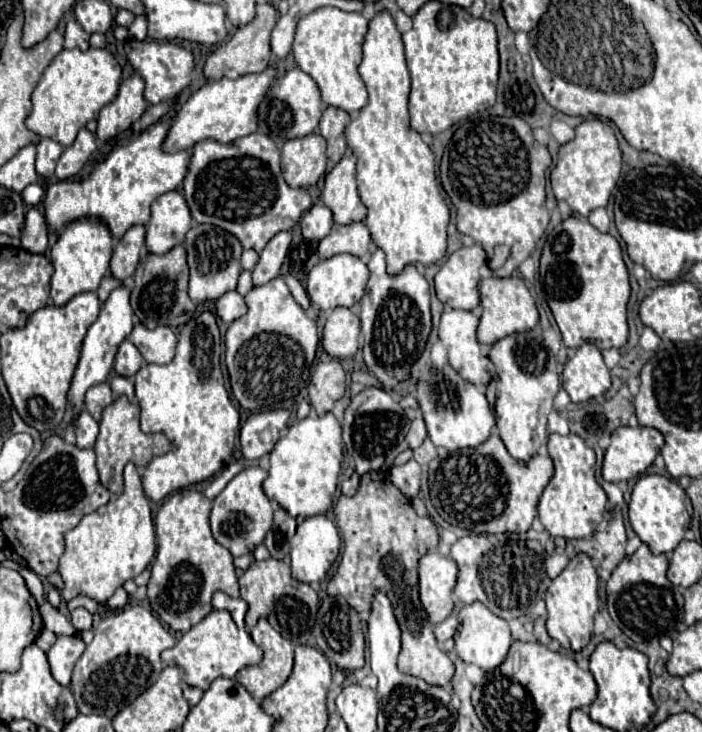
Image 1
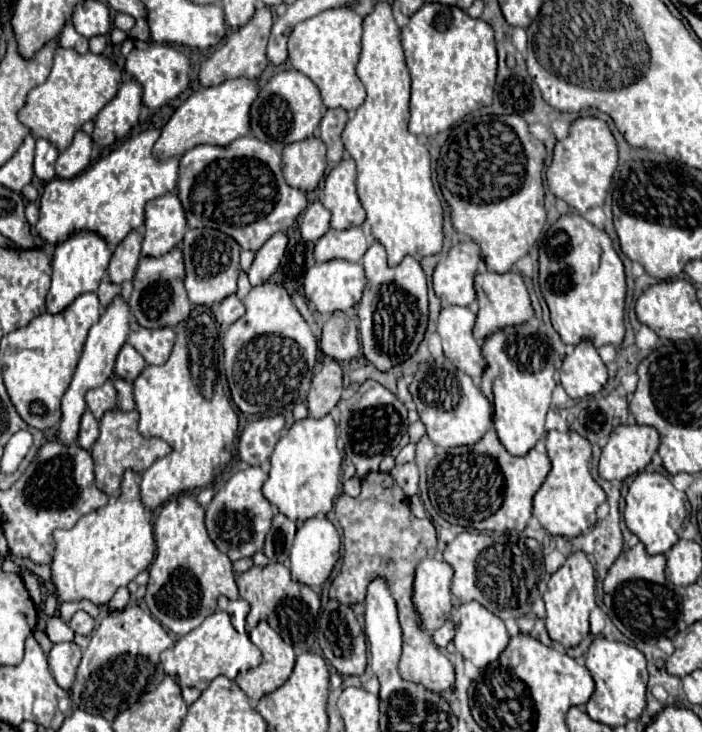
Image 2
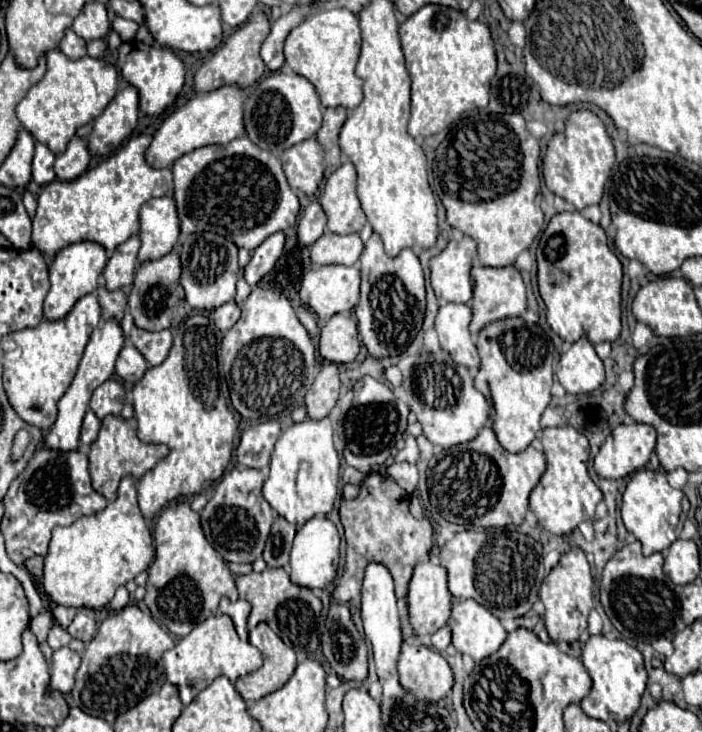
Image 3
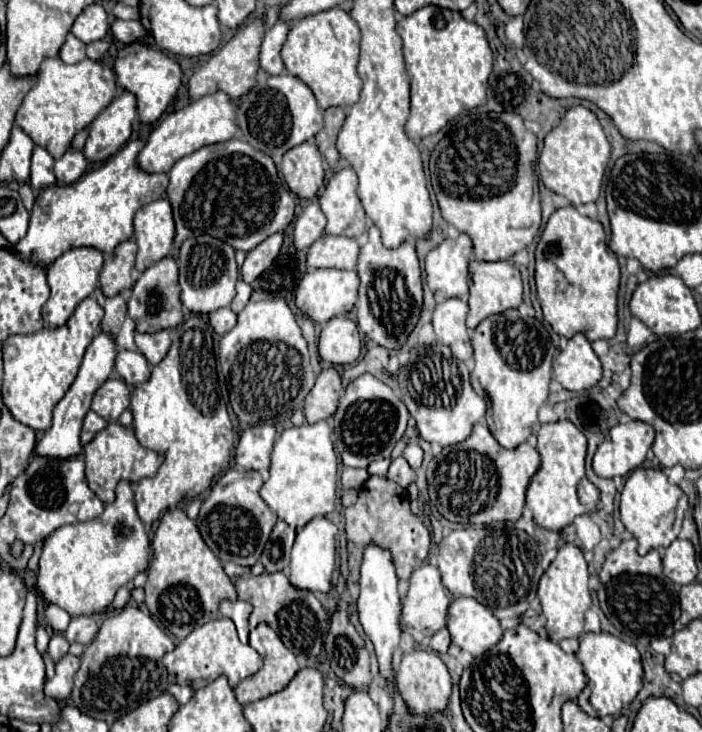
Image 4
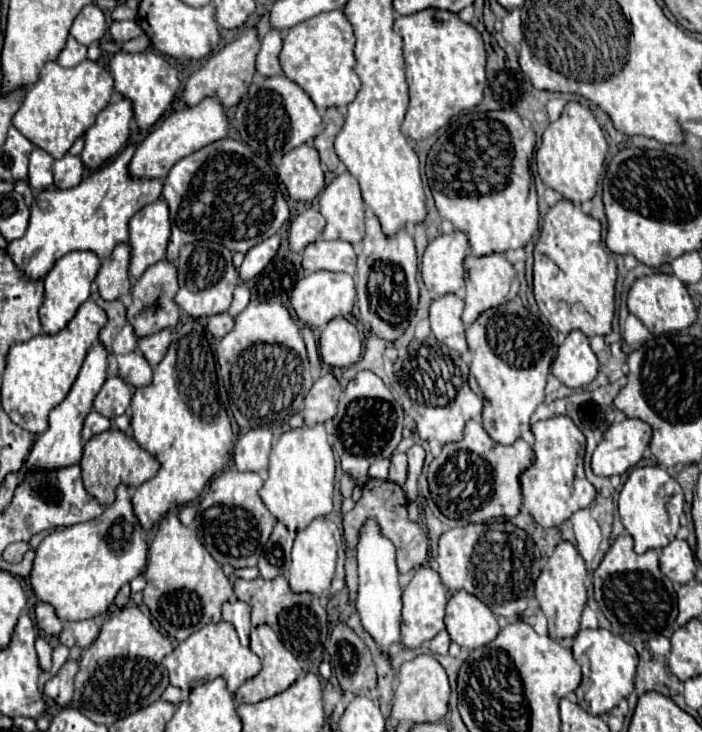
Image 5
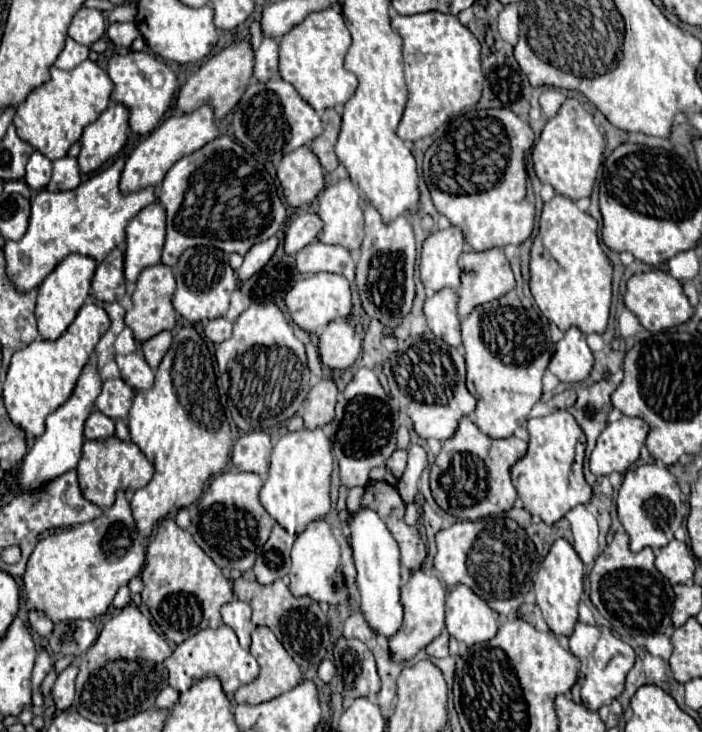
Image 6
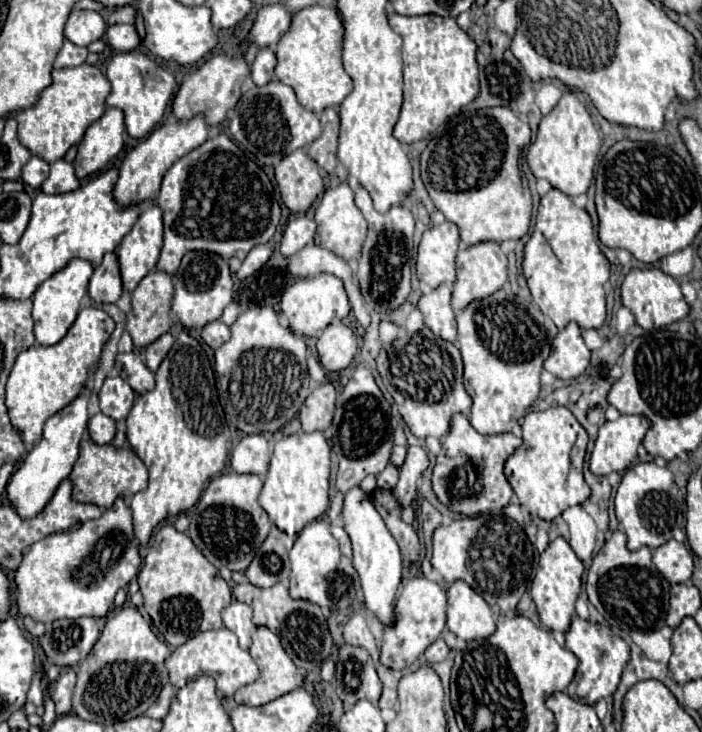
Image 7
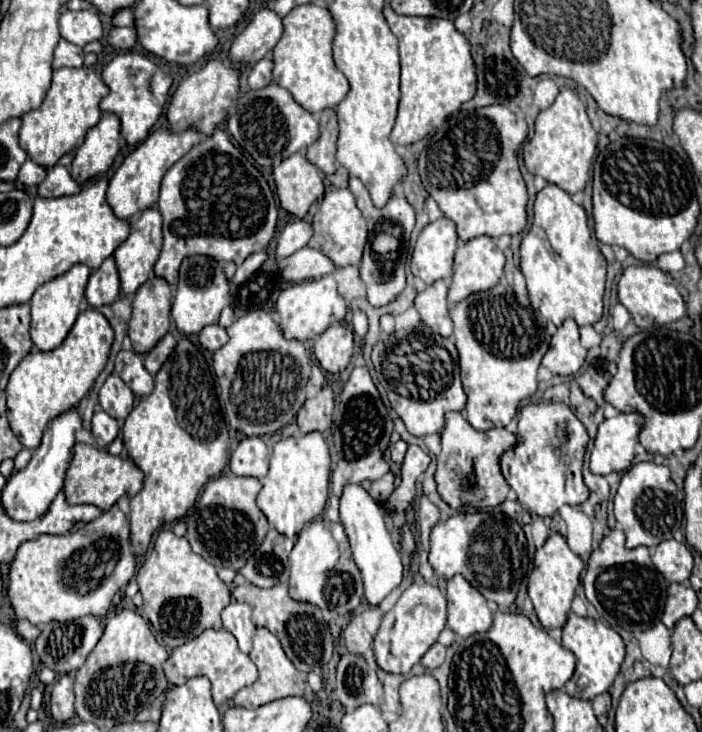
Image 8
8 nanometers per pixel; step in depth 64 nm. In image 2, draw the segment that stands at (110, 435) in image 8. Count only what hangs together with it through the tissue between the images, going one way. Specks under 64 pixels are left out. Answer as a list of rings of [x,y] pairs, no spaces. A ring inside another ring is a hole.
[[[84,412],[82,416],[82,424],[80,424],[80,436],[78,436],[78,444],[84,450],[90,450],[90,446],[96,442],[98,438],[98,420],[92,416],[92,412]]]

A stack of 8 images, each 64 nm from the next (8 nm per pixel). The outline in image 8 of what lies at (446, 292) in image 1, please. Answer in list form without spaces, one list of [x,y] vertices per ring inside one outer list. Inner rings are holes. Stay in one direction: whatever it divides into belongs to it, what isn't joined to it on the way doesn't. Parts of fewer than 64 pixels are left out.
[[[448,218],[430,222],[418,236],[410,270],[426,284],[452,276],[452,258],[458,244],[456,224]]]

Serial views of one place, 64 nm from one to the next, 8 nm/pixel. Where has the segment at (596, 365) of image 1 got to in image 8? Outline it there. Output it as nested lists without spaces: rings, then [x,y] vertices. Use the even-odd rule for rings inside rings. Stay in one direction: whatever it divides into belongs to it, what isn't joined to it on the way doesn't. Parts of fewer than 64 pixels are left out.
[[[564,320],[564,324],[558,326],[556,334],[550,340],[550,348],[542,358],[542,366],[552,374],[568,376],[580,370],[584,358],[586,348],[580,344],[578,324],[574,320]]]

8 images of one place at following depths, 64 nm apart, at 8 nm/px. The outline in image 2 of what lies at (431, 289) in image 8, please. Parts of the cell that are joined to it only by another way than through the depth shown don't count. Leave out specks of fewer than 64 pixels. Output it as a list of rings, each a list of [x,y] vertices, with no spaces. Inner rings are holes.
[[[446,306],[438,316],[438,334],[442,338],[444,354],[452,360],[452,364],[478,378],[486,366],[480,346],[472,336],[476,314],[466,306]]]

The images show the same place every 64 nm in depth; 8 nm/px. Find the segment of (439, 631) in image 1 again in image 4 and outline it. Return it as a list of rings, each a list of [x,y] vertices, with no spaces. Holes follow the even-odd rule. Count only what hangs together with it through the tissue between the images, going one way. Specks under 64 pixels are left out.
[[[442,628],[440,632],[436,632],[436,634],[430,638],[430,648],[432,648],[434,652],[438,652],[438,654],[446,654],[448,646],[450,646],[450,634],[448,634],[446,628]]]

